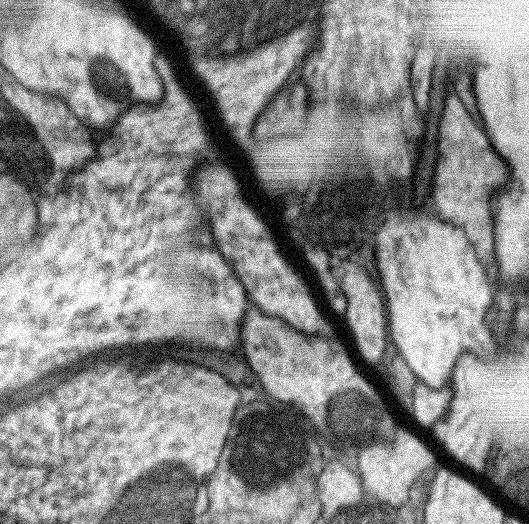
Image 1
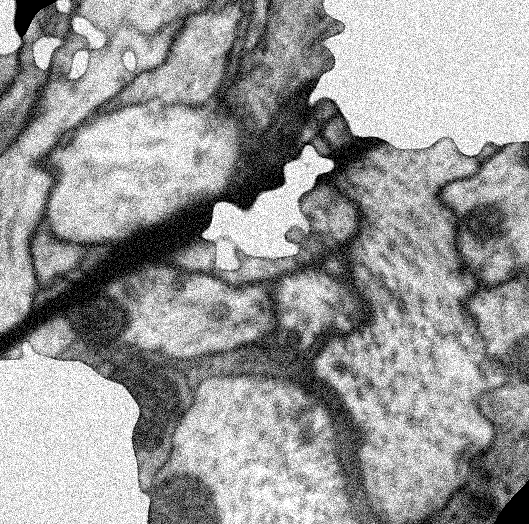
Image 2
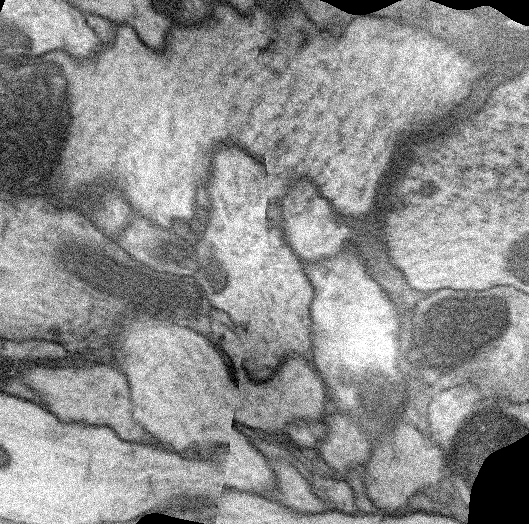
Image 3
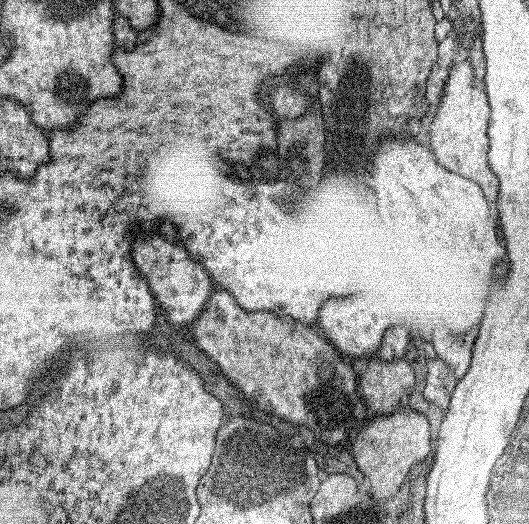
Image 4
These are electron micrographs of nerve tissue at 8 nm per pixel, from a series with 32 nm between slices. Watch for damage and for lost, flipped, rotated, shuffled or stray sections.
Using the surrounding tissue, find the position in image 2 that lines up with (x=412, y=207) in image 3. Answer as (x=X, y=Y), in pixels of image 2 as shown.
(x=296, y=413)

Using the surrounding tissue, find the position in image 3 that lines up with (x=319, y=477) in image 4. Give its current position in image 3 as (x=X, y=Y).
(x=438, y=385)

